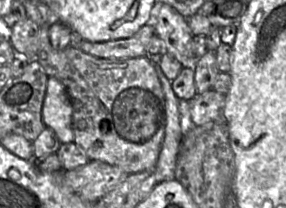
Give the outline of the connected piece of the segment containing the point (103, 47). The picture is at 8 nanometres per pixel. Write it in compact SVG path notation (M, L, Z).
M152 23L142 26L133 36L106 42L80 40L74 35L73 45L83 52L102 59L147 57L146 46L155 34Z

